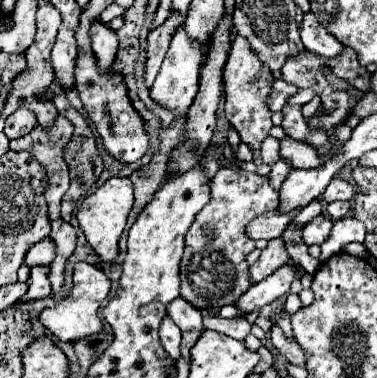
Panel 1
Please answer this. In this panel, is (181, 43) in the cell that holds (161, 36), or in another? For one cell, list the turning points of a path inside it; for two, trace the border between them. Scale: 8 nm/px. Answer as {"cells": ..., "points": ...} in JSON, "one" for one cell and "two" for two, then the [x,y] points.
{"cells":"two","points":[[150,87],[160,71],[175,29],[184,23]]}

